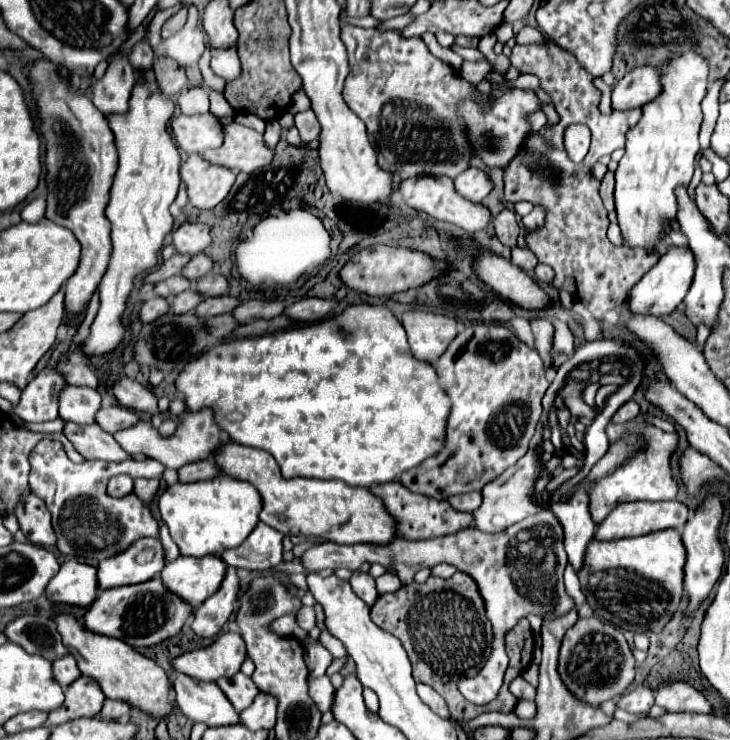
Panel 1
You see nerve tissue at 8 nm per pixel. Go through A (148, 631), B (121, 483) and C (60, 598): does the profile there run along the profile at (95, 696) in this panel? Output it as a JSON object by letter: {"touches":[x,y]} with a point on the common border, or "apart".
{"A":"apart","B":"apart","C":"apart"}

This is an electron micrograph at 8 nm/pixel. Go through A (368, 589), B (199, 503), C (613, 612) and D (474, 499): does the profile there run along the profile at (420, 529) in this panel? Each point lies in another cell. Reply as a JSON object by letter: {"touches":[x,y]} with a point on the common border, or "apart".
{"A":"apart","B":"apart","C":"apart","D":{"touches":[458,510]}}

